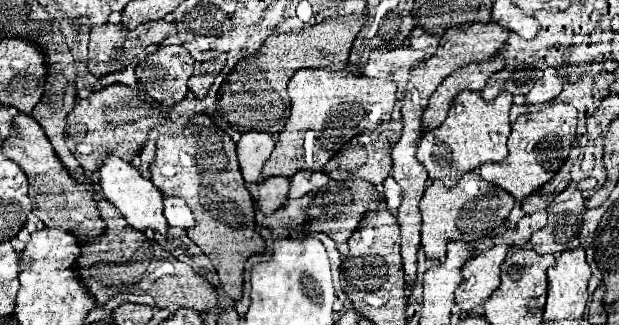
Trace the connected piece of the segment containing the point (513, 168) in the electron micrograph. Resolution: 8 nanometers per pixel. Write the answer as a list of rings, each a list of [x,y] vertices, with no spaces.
[[[552,104],[540,112],[520,114],[512,124],[508,138],[508,156],[494,166],[480,166],[480,176],[510,192],[516,200],[524,200],[536,188],[546,184],[568,158],[568,150],[576,134],[576,108],[570,104]]]

